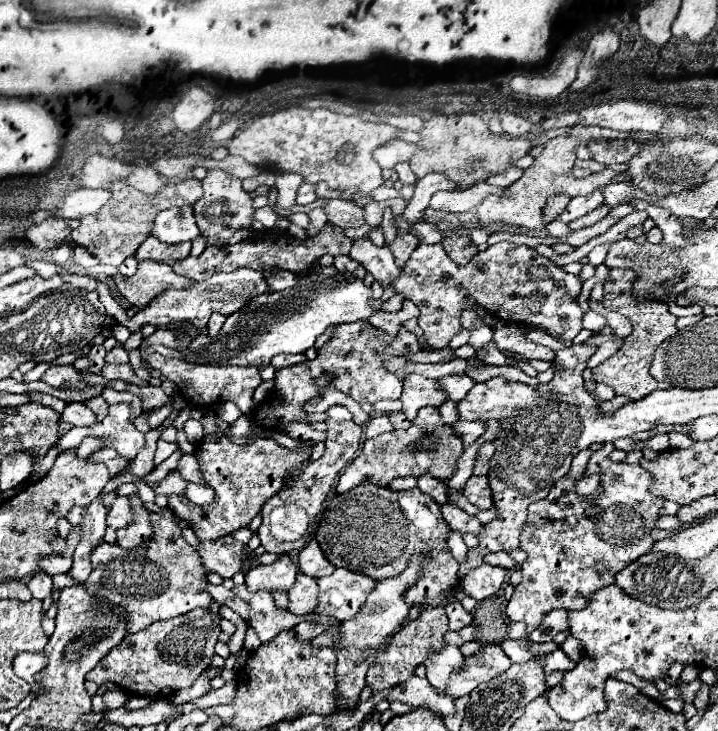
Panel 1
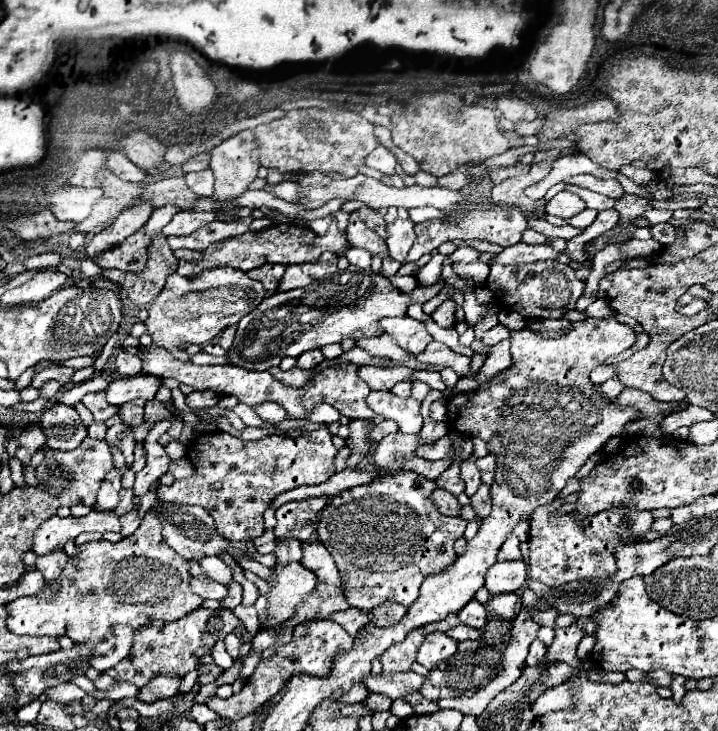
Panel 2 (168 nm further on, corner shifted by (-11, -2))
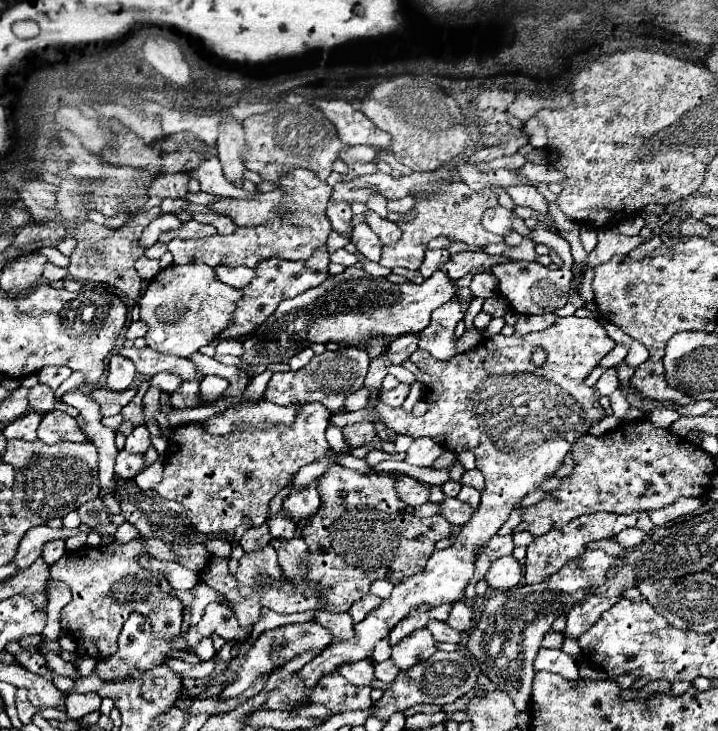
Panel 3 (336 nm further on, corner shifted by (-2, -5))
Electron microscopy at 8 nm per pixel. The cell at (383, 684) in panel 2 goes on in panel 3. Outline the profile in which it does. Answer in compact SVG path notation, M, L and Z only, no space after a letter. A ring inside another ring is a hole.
M369 659L357 661L357 663L345 663L339 667L339 675L343 675L353 685L367 685L375 681L375 665Z

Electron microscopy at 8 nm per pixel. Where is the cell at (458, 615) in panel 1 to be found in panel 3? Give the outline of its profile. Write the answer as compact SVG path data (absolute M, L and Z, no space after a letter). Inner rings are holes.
M459 601L459 603L453 605L453 609L451 609L449 619L447 619L447 625L451 625L453 629L459 629L459 631L469 631L471 625L475 625L475 621L477 621L475 611L473 611L467 603Z

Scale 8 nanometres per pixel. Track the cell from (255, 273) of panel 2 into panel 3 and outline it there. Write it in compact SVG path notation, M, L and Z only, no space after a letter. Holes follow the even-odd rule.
M215 267L215 273L217 273L217 279L231 285L231 287L237 287L237 289L243 289L247 283L251 283L251 279L255 277L255 271L249 269L249 267L235 267L235 269L229 269L229 267Z

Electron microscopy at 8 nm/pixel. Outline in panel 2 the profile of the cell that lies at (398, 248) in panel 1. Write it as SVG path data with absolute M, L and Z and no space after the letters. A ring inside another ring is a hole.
M396 218L390 226L388 226L388 234L390 238L386 240L388 248L390 248L390 256L396 260L404 260L408 250L412 248L416 234L414 234L414 222L412 220L402 220Z

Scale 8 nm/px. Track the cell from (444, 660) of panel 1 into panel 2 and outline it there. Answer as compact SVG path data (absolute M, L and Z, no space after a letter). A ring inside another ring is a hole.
M432 632L426 636L422 646L418 648L418 664L426 666L428 670L438 668L440 662L448 660L458 650L458 642L442 632Z

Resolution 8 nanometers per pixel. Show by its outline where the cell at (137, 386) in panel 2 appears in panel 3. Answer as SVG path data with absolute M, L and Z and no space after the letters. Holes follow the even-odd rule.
M157 373L155 377L149 379L149 385L151 385L151 387L159 387L161 391L173 393L173 391L181 385L181 379L175 377L173 373Z

